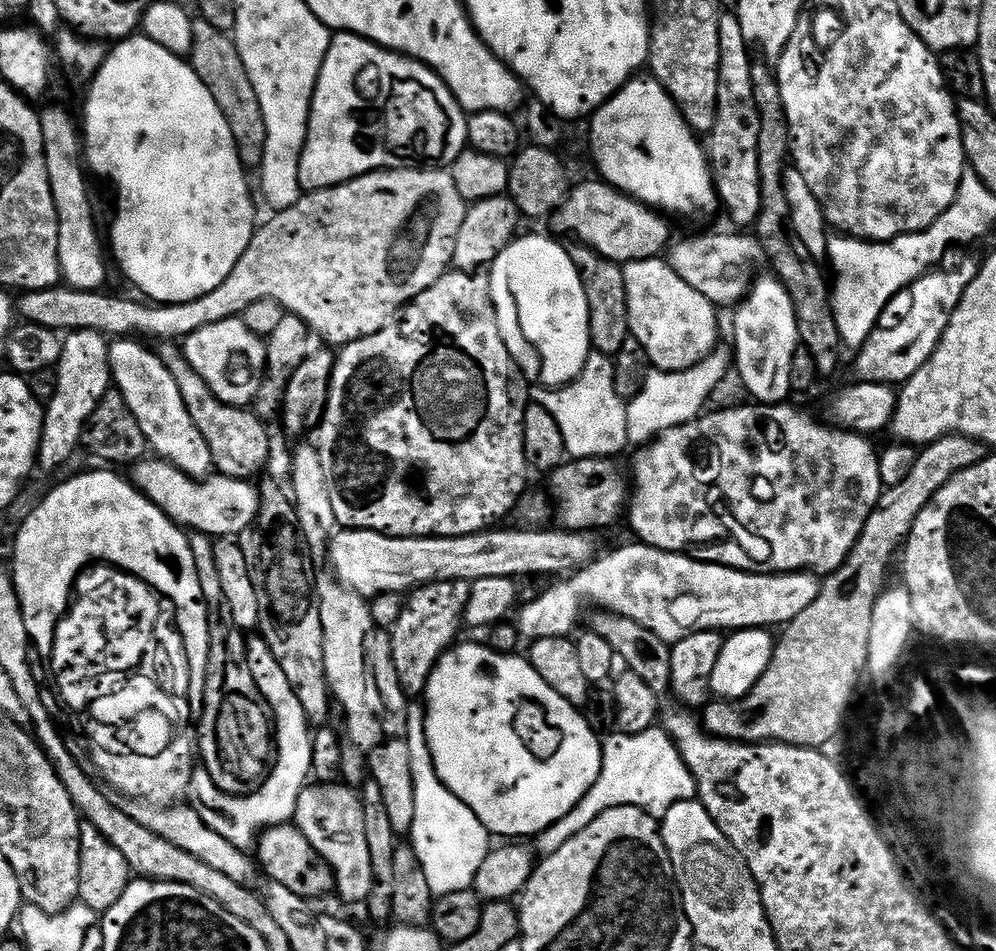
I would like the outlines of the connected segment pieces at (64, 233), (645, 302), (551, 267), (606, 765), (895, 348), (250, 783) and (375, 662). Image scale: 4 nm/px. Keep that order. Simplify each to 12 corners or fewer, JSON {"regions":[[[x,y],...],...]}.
{"regions":[[[43,109],[58,262],[69,288],[103,289],[108,268],[88,197],[82,132]],[[667,259],[623,265],[628,331],[658,372],[712,353],[717,305]],[[517,235],[487,277],[525,380],[562,388],[593,351],[568,248]],[[663,727],[603,737],[598,782],[542,833],[566,846],[611,808],[662,818],[697,799]],[[977,261],[903,288],[855,353],[863,383],[896,386],[934,354]],[[213,537],[187,538],[210,622],[198,756],[223,792],[261,788],[274,721]],[[373,631],[368,665],[382,694],[385,733],[367,757],[390,826],[411,833],[414,778],[410,697],[387,631]]]}

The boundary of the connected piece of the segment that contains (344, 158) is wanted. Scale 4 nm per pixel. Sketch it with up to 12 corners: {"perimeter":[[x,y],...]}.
{"perimeter":[[336,32],[304,192],[451,166],[468,116],[431,68]]}

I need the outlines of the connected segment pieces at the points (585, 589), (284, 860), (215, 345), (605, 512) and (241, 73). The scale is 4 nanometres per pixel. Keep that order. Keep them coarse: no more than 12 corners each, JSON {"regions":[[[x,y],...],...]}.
{"regions":[[[631,542],[521,607],[525,641],[580,604],[658,638],[775,629],[822,583]],[[295,823],[261,831],[268,880],[316,902],[335,874]],[[243,318],[182,341],[202,382],[231,408],[251,405],[268,345]],[[612,458],[569,459],[550,474],[559,527],[612,528],[630,480]],[[193,19],[190,63],[259,169],[266,118],[236,41]]]}

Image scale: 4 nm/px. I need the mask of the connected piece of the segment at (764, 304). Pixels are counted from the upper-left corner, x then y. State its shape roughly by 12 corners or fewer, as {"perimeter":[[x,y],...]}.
{"perimeter":[[775,275],[732,320],[734,368],[753,401],[793,395],[801,347],[794,302]]}

